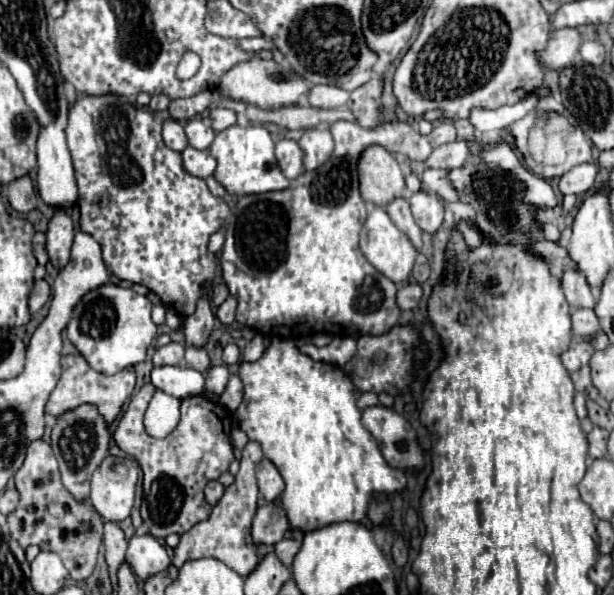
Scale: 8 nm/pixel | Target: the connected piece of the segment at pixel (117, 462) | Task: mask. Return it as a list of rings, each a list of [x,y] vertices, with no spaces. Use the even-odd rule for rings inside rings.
[[[106,456],[92,474],[90,502],[104,520],[120,522],[130,516],[138,464],[128,458]]]

